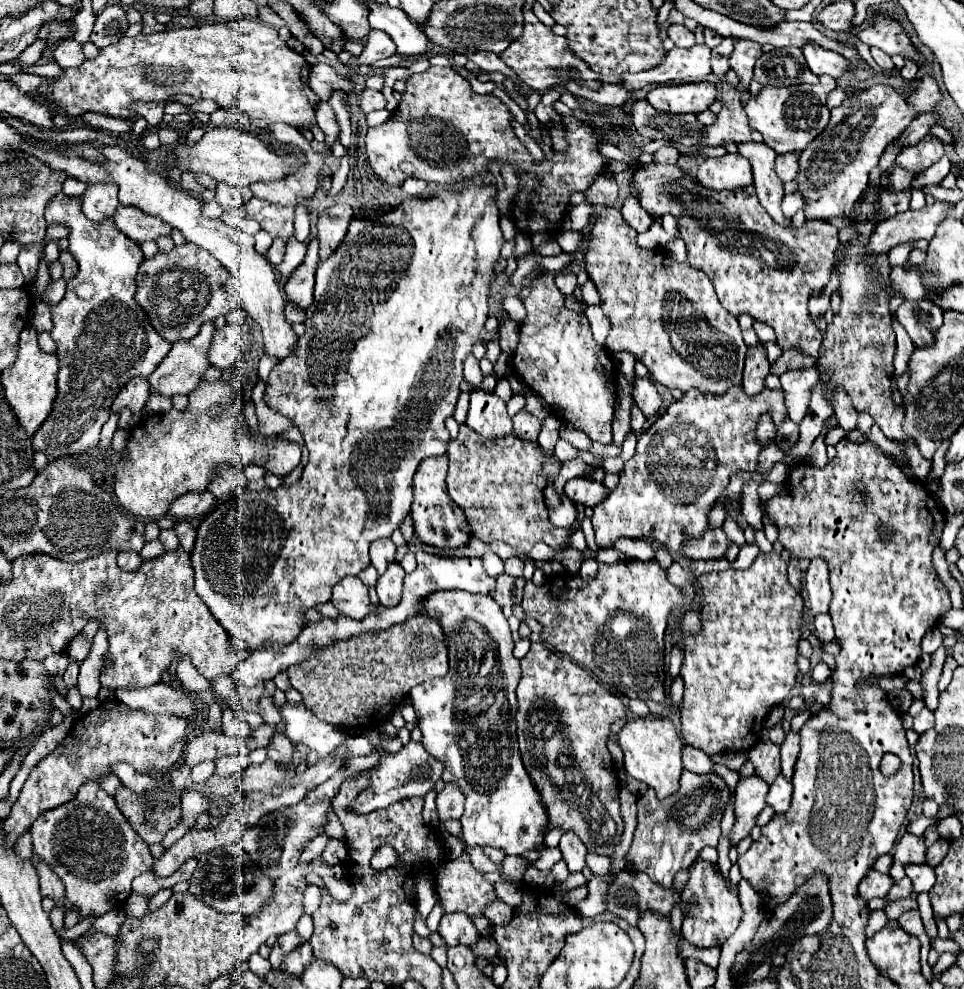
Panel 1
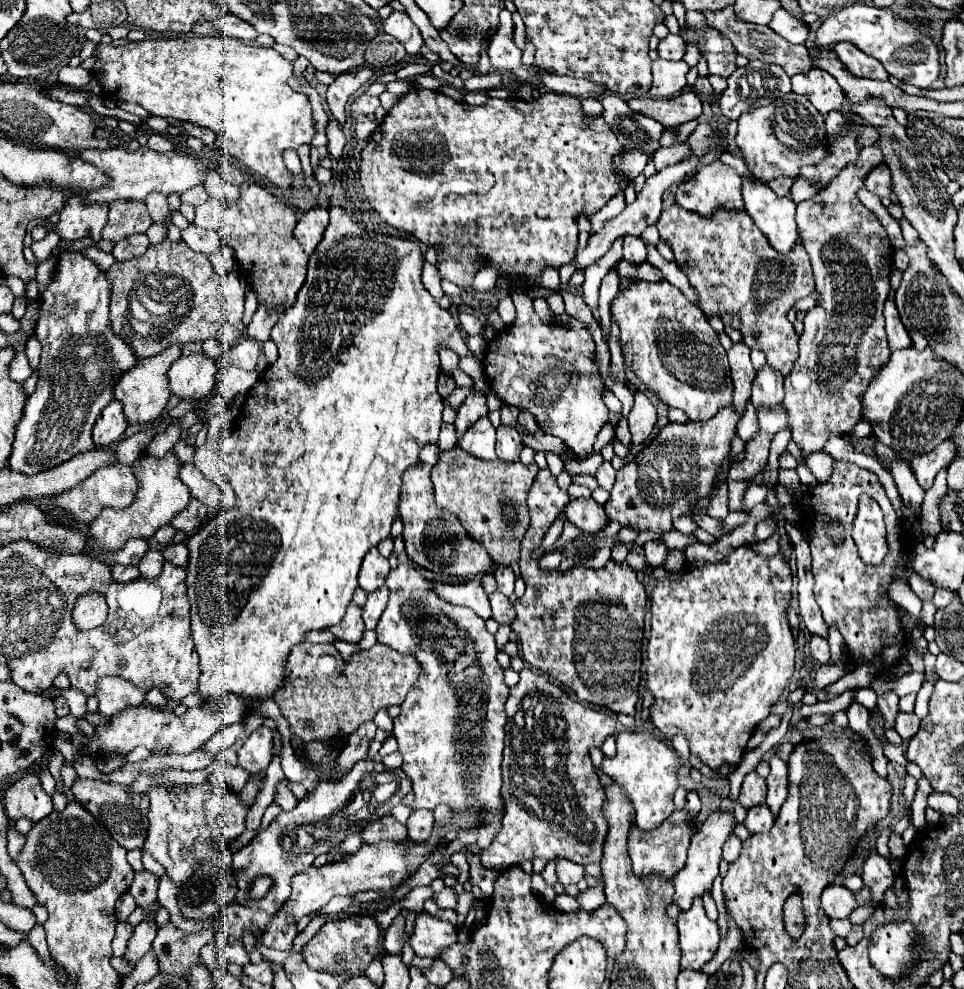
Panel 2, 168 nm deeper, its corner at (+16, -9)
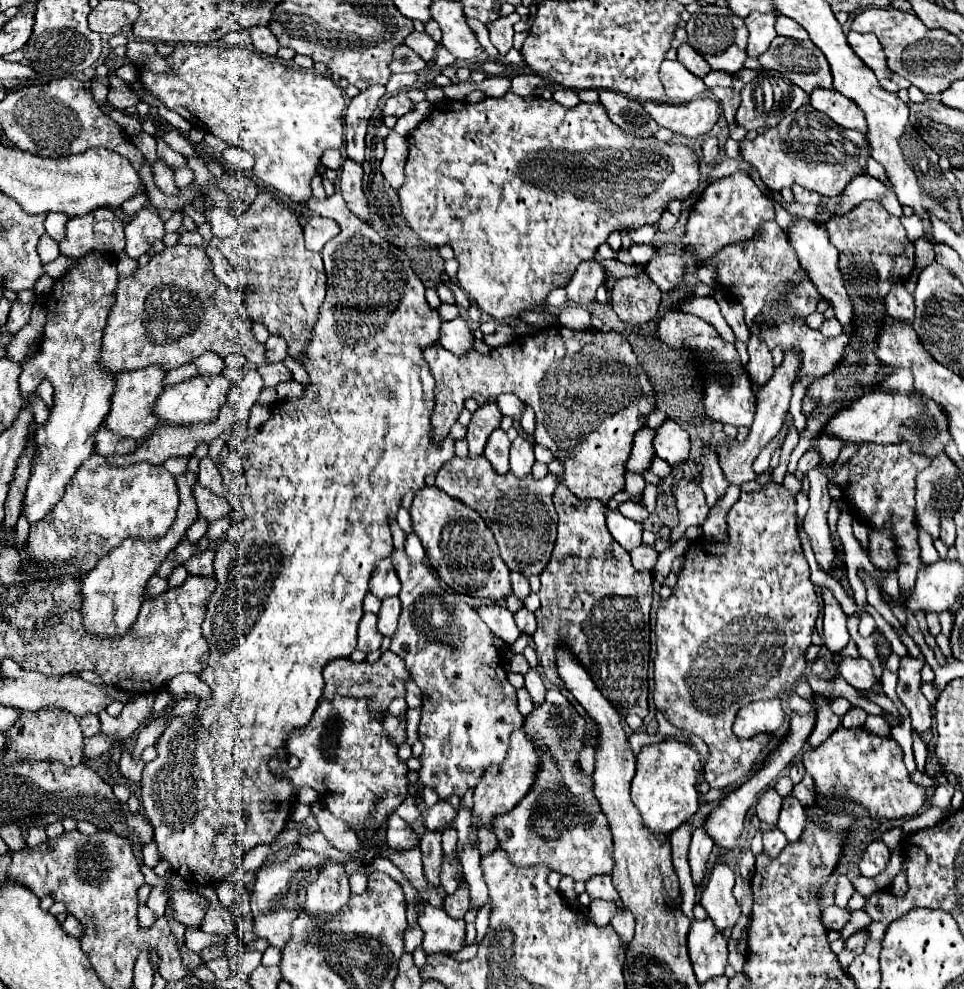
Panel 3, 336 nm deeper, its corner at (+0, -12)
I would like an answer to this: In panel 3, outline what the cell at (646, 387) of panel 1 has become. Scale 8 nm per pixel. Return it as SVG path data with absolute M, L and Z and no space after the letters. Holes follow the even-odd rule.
M666 417L662 425L656 429L652 443L654 443L654 453L660 459L668 461L670 465L676 465L688 457L690 449L688 433L670 417Z

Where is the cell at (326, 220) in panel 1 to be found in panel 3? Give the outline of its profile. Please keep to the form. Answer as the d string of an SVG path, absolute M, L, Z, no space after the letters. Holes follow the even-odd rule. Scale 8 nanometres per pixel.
M314 217L304 225L304 241L310 251L322 251L322 247L340 233L340 225L328 217Z

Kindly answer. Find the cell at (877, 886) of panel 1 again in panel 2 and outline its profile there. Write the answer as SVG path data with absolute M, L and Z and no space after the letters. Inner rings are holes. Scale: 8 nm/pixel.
M840 884L828 886L822 894L820 906L822 906L824 914L828 914L828 918L848 918L850 912L856 908L854 892L846 890Z

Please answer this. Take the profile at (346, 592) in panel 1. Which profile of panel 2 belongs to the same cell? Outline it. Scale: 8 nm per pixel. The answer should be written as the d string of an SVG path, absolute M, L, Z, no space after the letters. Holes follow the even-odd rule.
M350 604L346 610L344 620L340 622L340 626L330 628L330 632L338 638L338 640L346 640L346 642L360 642L364 636L364 622L362 622L362 608L358 608L356 604Z

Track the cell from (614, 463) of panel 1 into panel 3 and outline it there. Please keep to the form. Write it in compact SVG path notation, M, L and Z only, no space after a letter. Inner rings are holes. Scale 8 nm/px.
M626 473L626 485L624 485L624 493L628 493L630 497L634 497L634 501L638 505L644 507L644 501L642 501L642 491L644 491L644 477L640 473Z

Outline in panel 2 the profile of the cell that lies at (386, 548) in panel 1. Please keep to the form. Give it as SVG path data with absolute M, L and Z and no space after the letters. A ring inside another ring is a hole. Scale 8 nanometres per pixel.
M372 548L364 562L362 562L362 568L360 568L360 576L358 576L358 582L360 582L360 588L364 592L374 592L378 590L380 586L384 586L384 578L390 570L390 564L388 560L378 552L378 548Z

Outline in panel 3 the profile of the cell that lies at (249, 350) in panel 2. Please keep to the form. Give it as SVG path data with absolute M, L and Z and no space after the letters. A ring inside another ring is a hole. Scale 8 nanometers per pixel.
M266 363L266 365L260 365L258 371L260 371L266 387L276 387L280 381L288 381L290 379L290 373L282 363L276 363L276 365L268 365Z

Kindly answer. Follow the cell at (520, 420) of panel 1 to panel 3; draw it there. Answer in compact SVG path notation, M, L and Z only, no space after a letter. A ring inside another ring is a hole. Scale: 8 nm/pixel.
M516 437L512 441L510 451L510 471L516 473L516 477L522 477L532 471L534 465L534 445L522 437Z

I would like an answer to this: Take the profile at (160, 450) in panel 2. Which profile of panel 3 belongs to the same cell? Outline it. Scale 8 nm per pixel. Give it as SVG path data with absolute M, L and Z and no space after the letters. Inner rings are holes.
M170 457L168 461L164 461L166 471L170 471L172 475L186 473L186 465L188 465L188 459L186 457Z

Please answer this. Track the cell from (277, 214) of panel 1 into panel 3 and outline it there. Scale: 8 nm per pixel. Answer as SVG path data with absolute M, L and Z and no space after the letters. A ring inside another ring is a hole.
M260 191L250 209L240 215L240 229L228 239L214 237L212 247L218 247L230 265L246 275L244 299L248 317L264 323L270 333L282 335L288 343L288 353L300 359L300 351L308 343L308 333L316 323L318 307L324 301L326 273L322 255L304 247L298 215L282 207L266 191Z

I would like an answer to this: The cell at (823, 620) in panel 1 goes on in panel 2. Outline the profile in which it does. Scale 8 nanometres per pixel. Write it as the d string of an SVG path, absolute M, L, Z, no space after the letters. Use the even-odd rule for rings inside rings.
M812 636L808 646L810 646L810 654L812 654L812 658L814 658L816 662L828 664L828 660L830 660L830 646L828 646L828 642L826 642L824 638Z

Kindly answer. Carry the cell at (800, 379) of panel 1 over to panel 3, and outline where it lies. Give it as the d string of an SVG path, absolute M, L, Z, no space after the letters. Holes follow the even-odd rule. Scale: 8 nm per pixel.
M768 481L760 491L754 493L740 493L740 499L732 505L730 513L728 513L728 531L730 531L730 539L726 543L712 543L704 537L698 537L696 541L692 541L686 551L686 561L684 567L678 575L678 583L672 589L672 595L664 601L660 601L658 605L658 613L656 613L656 659L654 659L654 705L656 709L678 729L686 729L688 733L698 735L710 749L708 759L704 761L704 777L708 781L710 787L722 789L734 783L740 783L744 779L750 777L750 773L754 771L758 757L762 755L764 747L770 743L770 735L768 733L760 733L752 739L736 739L734 731L732 731L732 723L734 723L734 709L742 707L744 703L750 703L752 699L760 699L760 697L778 697L786 687L794 685L798 679L804 677L806 673L806 649L810 647L810 635L818 617L818 599L816 599L816 591L814 585L810 581L810 569L806 563L806 557L802 553L800 547L800 539L798 539L798 531L796 531L796 501L794 497L790 497L790 493L782 487L776 485L772 481ZM754 645L754 647L748 647ZM712 665L712 669L710 669ZM734 685L742 685L742 691L734 693ZM746 689L746 691L744 691Z

